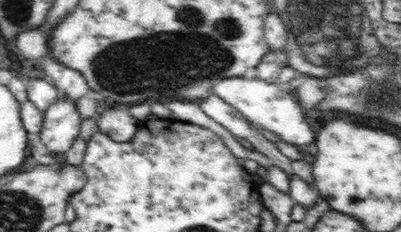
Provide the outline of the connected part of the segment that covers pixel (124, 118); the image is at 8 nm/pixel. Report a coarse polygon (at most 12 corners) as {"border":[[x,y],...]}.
{"border":[[100,107],[99,132],[117,142],[133,138],[139,120],[126,108]]}

